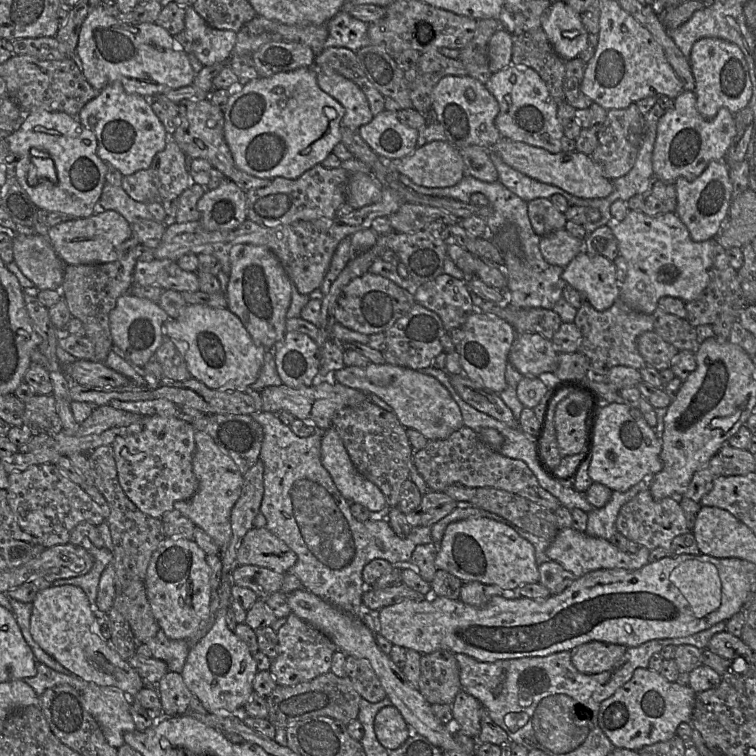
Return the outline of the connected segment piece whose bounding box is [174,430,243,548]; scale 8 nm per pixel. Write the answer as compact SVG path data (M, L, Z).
M196 430L194 438L192 468L198 481L198 489L191 498L176 501L174 509L189 518L195 526L203 529L222 548L228 545L231 539L230 515L241 494L243 475L232 458L221 451L210 435L202 430Z

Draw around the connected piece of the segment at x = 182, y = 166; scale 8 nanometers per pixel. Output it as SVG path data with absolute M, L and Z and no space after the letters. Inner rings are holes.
M169 137L165 148L158 152L149 168L122 178L123 190L134 200L148 204L162 203L169 198L178 198L190 185L190 175L187 169L187 156L180 149L173 137Z

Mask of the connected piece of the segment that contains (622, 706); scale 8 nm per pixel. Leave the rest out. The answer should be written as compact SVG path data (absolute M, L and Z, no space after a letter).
M637 668L632 678L599 709L598 723L615 749L638 751L644 746L670 740L681 723L691 723L696 692L688 685L669 682L659 672Z

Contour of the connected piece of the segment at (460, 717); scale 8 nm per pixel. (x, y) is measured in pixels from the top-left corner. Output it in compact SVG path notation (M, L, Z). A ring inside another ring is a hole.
M460 691L451 704L452 715L457 731L464 735L477 738L481 731L481 703L472 695Z

